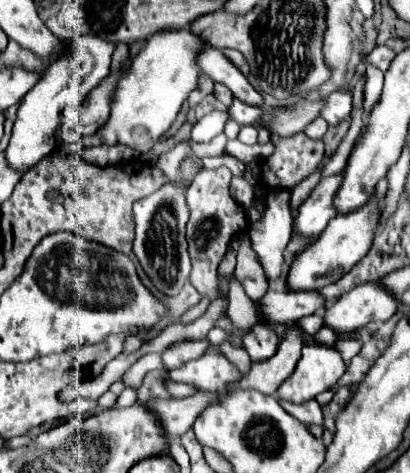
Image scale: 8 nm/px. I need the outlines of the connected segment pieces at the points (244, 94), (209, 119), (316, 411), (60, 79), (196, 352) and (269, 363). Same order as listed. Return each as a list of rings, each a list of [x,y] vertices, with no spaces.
[[[203,47],[197,53],[197,65],[201,73],[209,75],[215,83],[227,85],[237,99],[249,105],[263,105],[263,97],[253,89],[247,77],[237,67],[233,67],[233,63],[229,63],[229,57],[223,51],[213,47]]]
[[[211,111],[207,117],[199,119],[195,125],[193,125],[193,131],[191,131],[191,139],[193,141],[211,141],[215,135],[223,133],[223,127],[227,121],[229,121],[229,111]]]
[[[315,399],[309,403],[303,403],[303,405],[293,405],[293,403],[283,403],[283,401],[279,401],[279,403],[283,405],[285,411],[289,411],[293,417],[297,417],[303,425],[307,425],[307,427],[323,425],[323,409]]]
[[[81,35],[73,39],[69,55],[51,63],[45,77],[33,87],[33,91],[29,91],[29,95],[25,95],[23,103],[19,105],[17,119],[13,125],[13,135],[5,151],[9,167],[27,171],[29,167],[37,165],[45,155],[49,155],[55,149],[55,131],[59,127],[59,117],[63,107],[67,103],[81,105],[85,97],[89,95],[89,91],[97,87],[101,79],[107,77],[113,49],[115,45],[105,39],[99,39],[93,35]]]
[[[201,339],[201,341],[179,341],[179,343],[173,343],[165,349],[163,353],[163,365],[167,371],[179,367],[181,363],[185,361],[191,361],[191,359],[197,359],[205,349],[209,347],[209,341],[207,339]]]
[[[297,329],[285,335],[285,341],[279,345],[277,353],[265,361],[253,363],[251,371],[239,383],[241,387],[253,387],[263,391],[265,395],[273,395],[277,387],[295,371],[297,361],[301,359],[303,341]]]

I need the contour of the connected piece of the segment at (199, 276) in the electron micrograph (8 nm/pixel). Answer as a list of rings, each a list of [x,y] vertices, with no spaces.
[[[219,167],[213,171],[203,169],[187,191],[187,203],[191,209],[187,223],[187,243],[193,265],[189,281],[201,295],[209,295],[211,299],[217,297],[217,267],[225,255],[227,243],[247,229],[243,209],[229,195],[229,181],[231,171],[227,167]]]

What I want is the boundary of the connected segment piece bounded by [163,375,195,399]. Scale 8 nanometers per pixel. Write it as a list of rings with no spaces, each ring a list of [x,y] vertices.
[[[169,375],[163,379],[163,383],[165,383],[165,389],[169,391],[169,395],[175,397],[175,399],[183,399],[183,397],[189,397],[189,395],[195,393],[195,387],[193,387],[193,385],[177,383],[177,381],[173,381]]]

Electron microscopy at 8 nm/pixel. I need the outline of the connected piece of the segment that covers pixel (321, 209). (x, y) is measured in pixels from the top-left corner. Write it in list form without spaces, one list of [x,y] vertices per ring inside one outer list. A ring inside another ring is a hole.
[[[341,175],[325,177],[317,183],[305,203],[299,207],[297,217],[293,219],[293,235],[317,237],[327,223],[337,215],[333,209],[333,195],[341,183]]]

